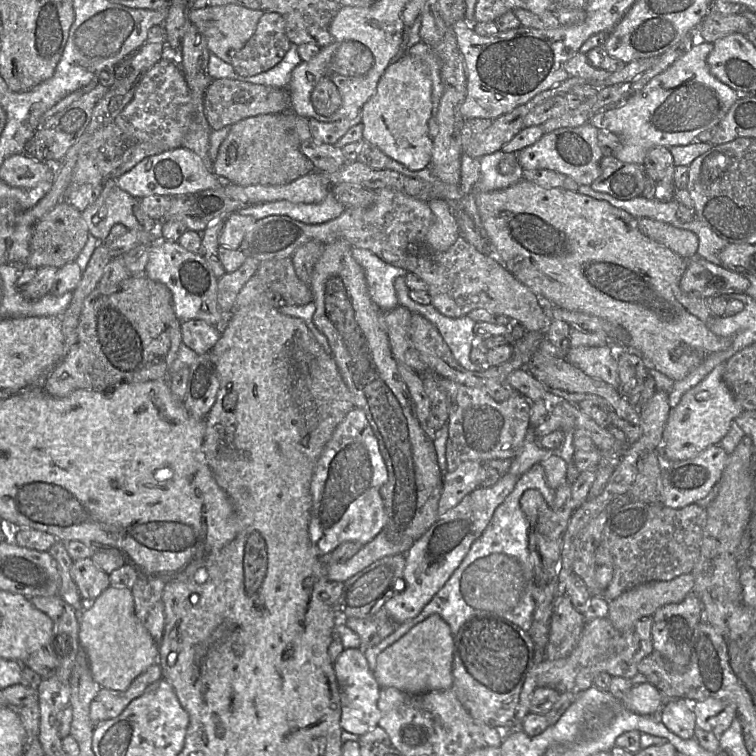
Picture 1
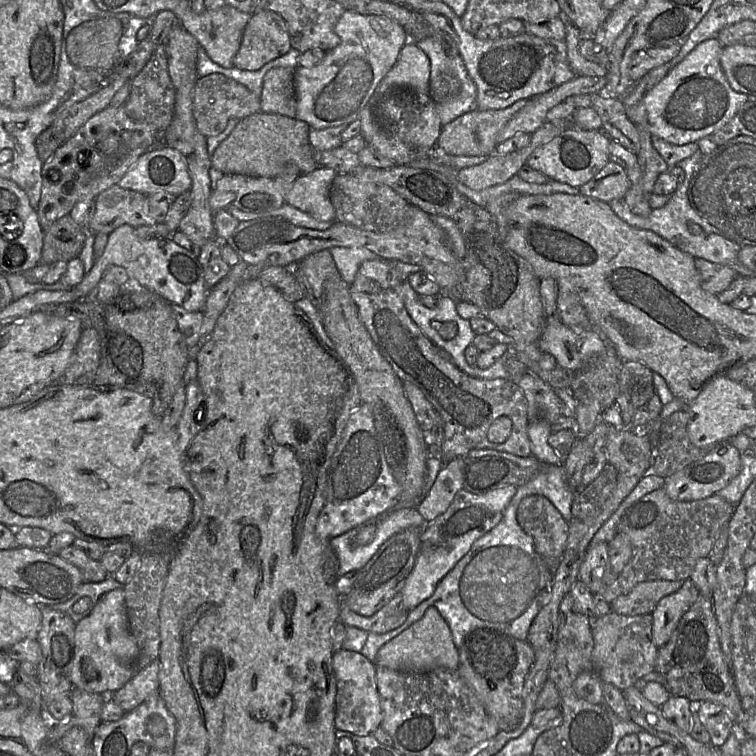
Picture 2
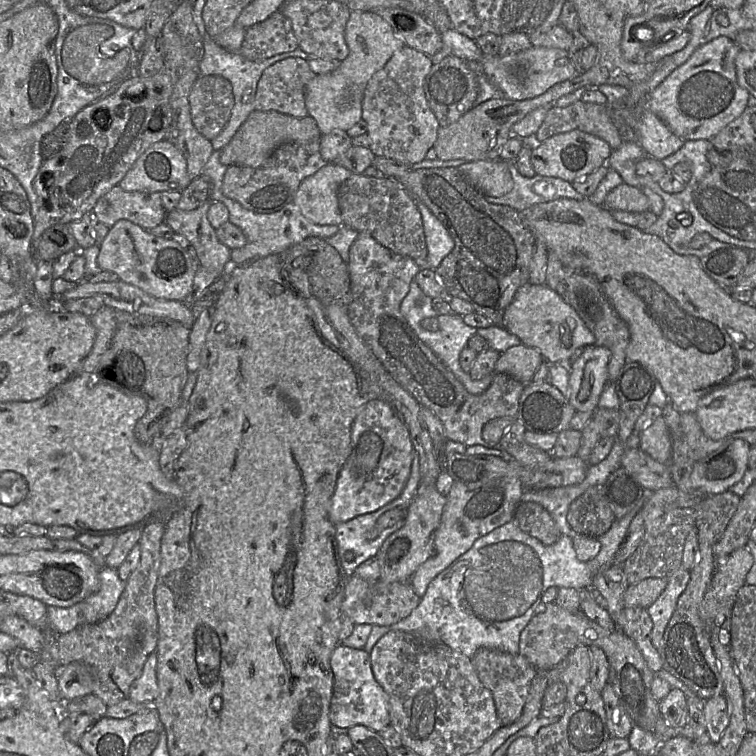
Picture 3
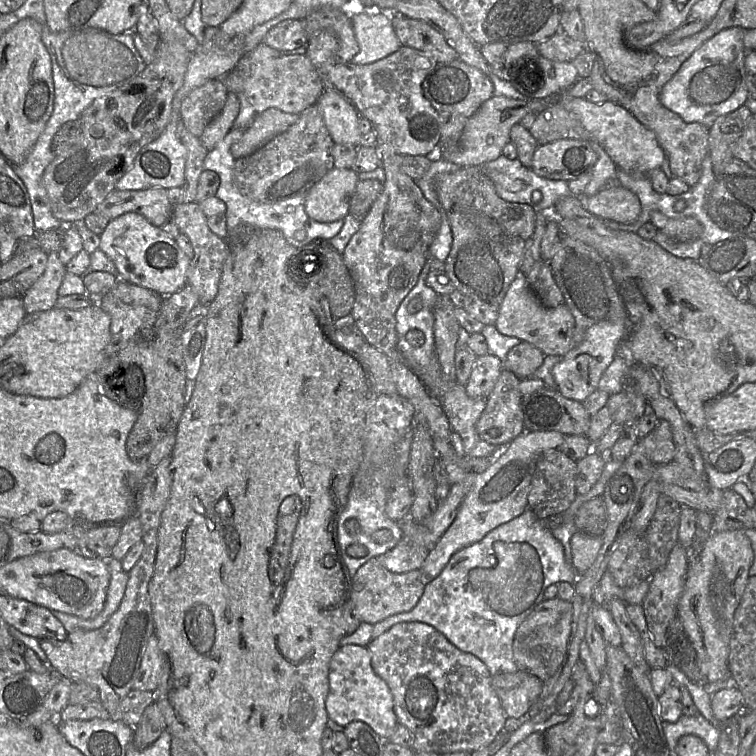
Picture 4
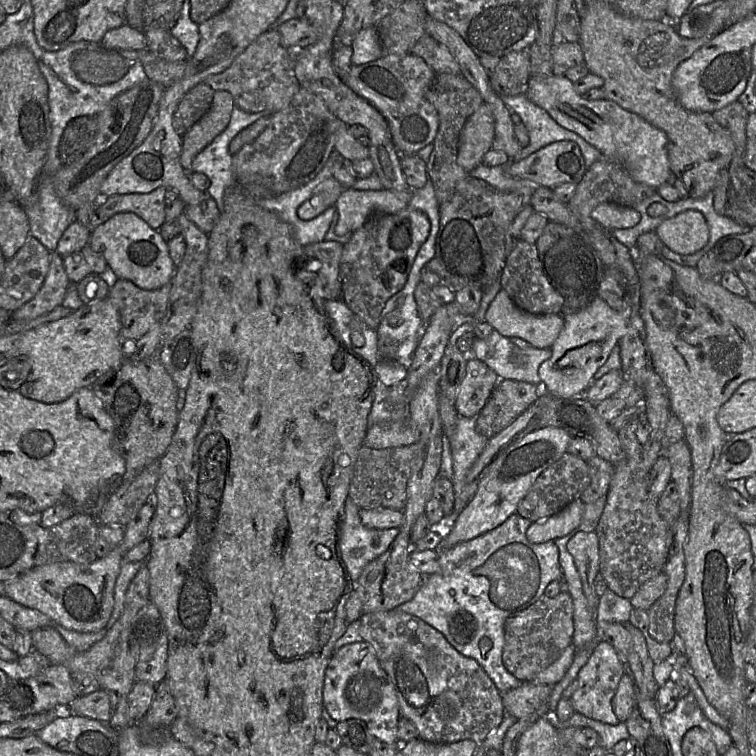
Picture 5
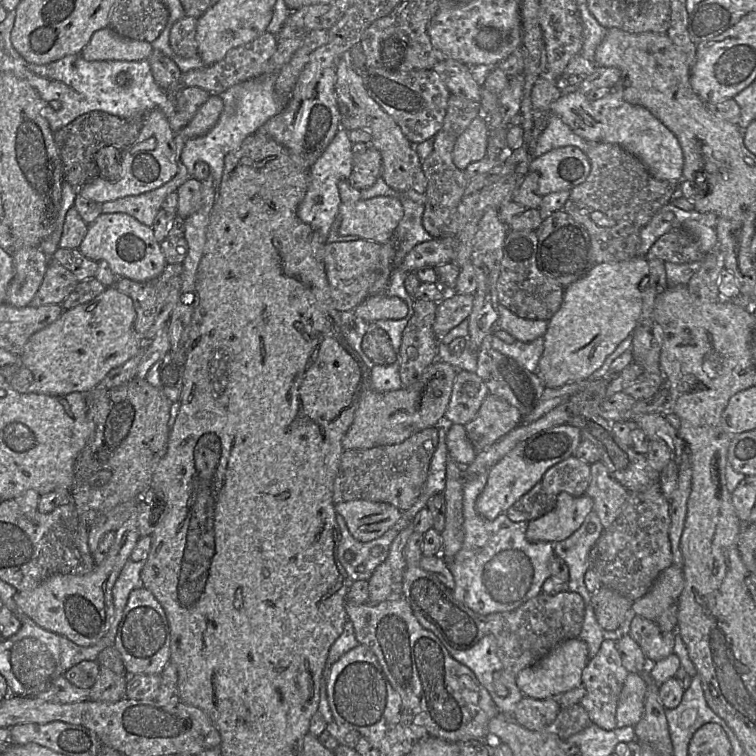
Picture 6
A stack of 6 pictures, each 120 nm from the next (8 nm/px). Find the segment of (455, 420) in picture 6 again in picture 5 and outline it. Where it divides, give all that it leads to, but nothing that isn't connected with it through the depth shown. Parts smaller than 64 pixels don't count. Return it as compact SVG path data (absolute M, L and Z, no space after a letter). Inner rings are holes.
M469 357L458 394L454 402L460 416L477 416L487 403L499 378L484 362Z

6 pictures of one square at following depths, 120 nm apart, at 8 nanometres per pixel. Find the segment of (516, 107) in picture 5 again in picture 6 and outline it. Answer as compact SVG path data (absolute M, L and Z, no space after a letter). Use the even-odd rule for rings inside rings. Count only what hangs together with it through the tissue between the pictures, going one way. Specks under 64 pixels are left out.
M550 113L545 128L535 142L531 159L554 148L566 145L576 146L585 153L587 150L587 143L588 141L575 134L559 116Z

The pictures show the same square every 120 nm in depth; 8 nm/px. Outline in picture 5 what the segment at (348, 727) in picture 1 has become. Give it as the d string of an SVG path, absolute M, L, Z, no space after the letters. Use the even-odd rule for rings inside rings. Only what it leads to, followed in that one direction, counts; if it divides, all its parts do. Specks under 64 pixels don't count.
M369 643L347 644L334 652L325 672L323 707L335 721L362 720L374 737L399 747L397 732L401 715L396 691Z

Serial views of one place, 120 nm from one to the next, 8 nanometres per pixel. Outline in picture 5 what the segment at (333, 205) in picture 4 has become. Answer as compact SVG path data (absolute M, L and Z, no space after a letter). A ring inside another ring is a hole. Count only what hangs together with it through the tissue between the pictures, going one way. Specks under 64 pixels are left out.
M333 176L320 183L309 200L298 208L298 216L311 220L336 204L344 187Z

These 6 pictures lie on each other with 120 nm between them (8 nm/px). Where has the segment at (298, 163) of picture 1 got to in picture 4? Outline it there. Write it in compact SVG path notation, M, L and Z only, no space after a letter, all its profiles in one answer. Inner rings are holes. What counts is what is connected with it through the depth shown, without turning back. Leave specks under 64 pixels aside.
M276 108L256 114L240 139L232 144L232 157L236 160L253 154L271 139L285 132L298 118L297 114L285 113Z

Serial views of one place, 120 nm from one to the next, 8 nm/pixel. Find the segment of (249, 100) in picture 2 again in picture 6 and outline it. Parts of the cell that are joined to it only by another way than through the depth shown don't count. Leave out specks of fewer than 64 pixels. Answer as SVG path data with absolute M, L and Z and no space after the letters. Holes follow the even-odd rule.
M185 86L172 95L175 103L175 115L170 119L170 126L173 132L178 132L184 128L194 117L198 109L204 104L210 93L206 90Z

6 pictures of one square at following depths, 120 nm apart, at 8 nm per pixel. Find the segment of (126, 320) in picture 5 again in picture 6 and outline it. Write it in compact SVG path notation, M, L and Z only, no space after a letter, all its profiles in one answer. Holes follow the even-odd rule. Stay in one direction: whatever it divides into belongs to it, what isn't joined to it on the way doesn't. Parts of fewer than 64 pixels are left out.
M167 263L157 277L147 281L135 281L118 277L115 288L132 299L136 317L134 330L142 341L152 340L161 328L167 327L172 309L174 308L182 283L182 264Z

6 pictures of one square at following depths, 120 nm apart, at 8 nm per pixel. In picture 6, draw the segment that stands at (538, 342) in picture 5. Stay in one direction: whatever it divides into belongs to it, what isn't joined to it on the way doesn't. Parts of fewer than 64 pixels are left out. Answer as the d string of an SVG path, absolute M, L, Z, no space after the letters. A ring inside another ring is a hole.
M501 304L498 314L498 327L521 342L528 343L544 337L548 328L548 321L520 318Z

